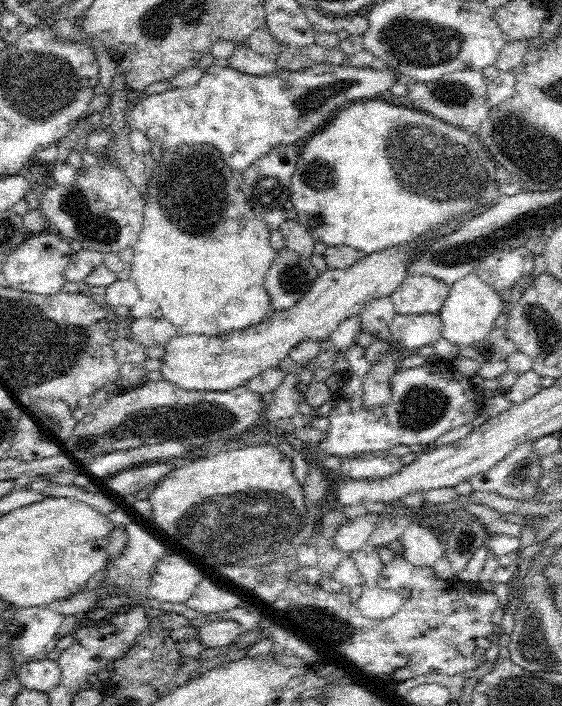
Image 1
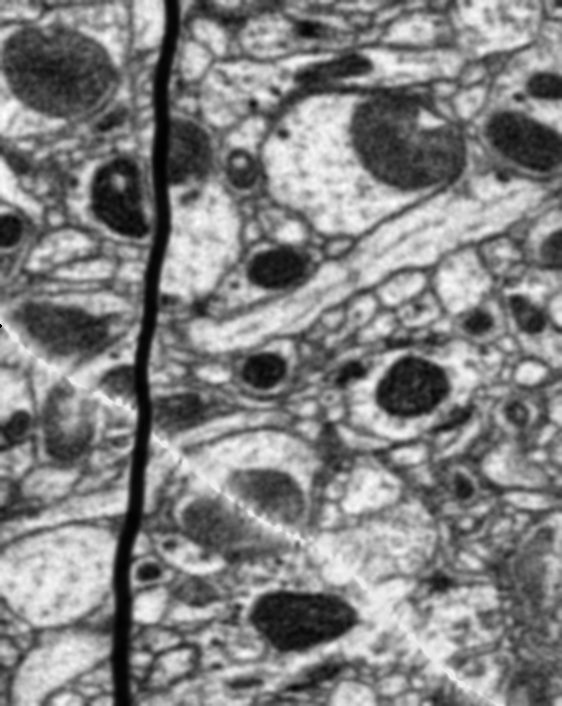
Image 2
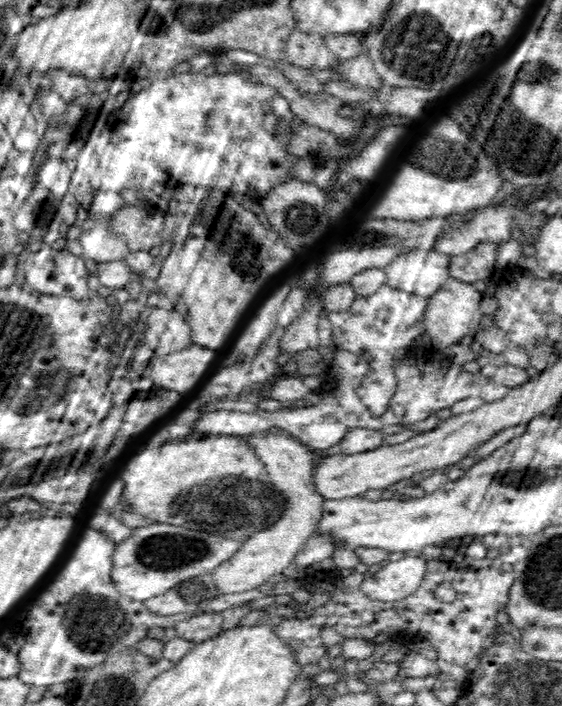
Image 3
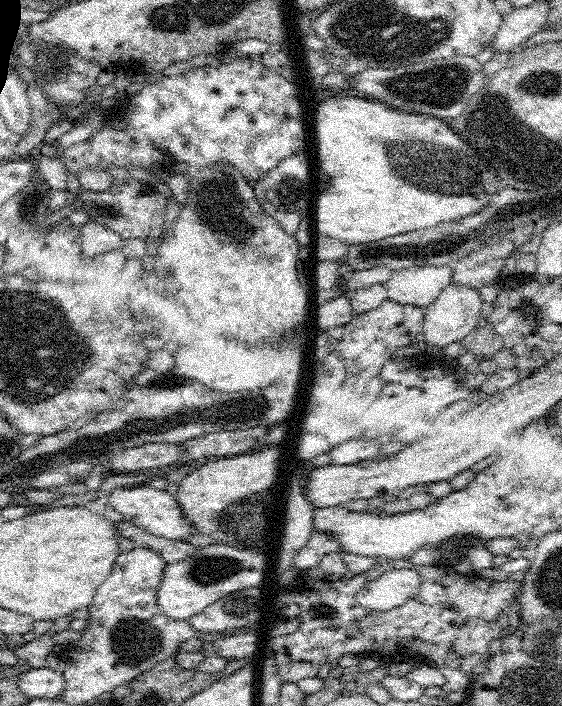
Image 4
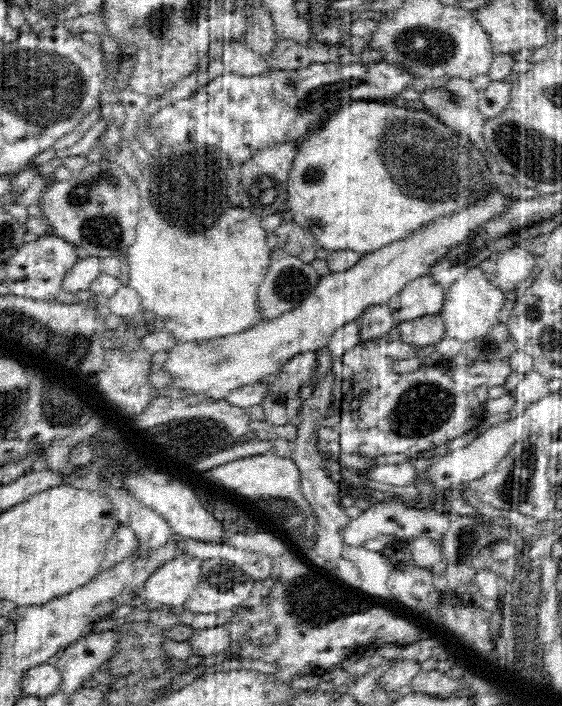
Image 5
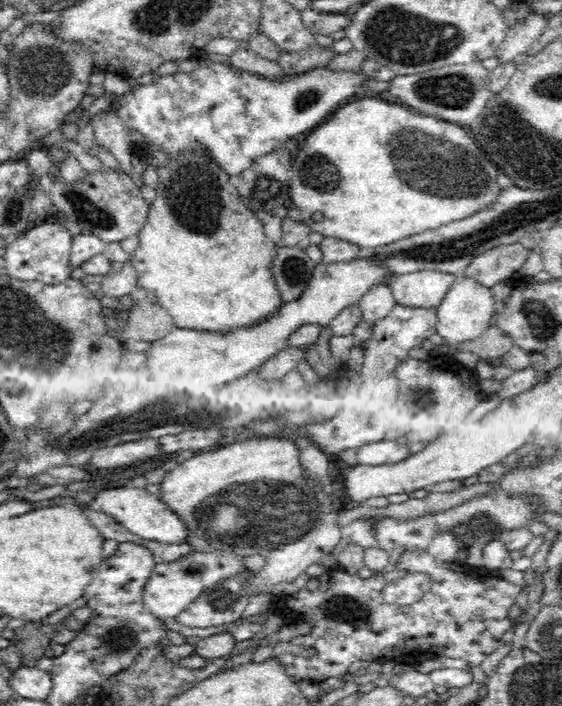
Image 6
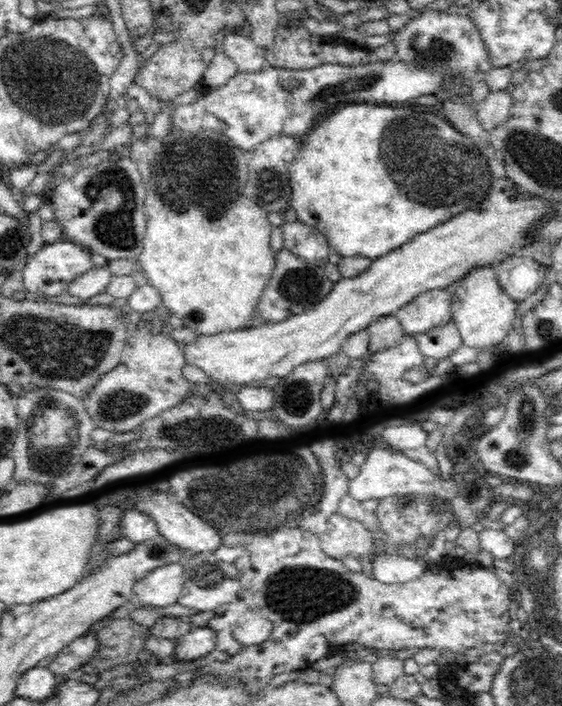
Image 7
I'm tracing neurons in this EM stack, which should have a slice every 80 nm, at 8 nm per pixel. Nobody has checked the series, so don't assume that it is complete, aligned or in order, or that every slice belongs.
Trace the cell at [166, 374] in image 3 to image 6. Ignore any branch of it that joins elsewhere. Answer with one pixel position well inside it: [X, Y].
[187, 358]

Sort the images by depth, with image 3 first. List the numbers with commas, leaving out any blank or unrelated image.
3, 4, 6, 1, 5, 7, 2

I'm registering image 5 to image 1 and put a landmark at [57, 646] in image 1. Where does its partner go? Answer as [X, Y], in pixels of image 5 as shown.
[52, 647]

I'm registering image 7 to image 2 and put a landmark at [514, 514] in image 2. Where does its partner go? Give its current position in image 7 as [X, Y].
[521, 503]

